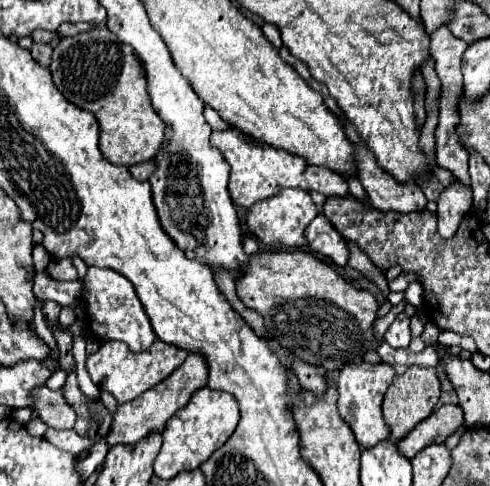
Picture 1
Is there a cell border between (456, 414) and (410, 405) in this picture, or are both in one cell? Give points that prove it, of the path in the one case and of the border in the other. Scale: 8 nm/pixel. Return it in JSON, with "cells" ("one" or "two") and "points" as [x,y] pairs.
{"cells":"two","points":[[396,441],[405,438],[419,422],[428,418],[434,411]]}

